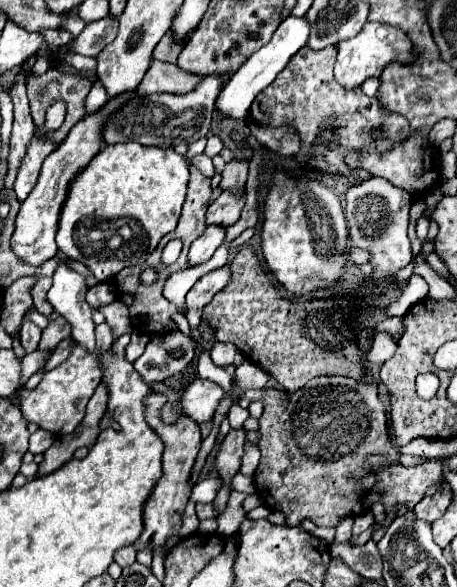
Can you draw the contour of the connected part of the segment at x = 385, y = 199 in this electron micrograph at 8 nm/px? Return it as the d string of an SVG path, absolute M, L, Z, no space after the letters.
M374 176L346 190L344 214L348 222L350 242L352 246L370 252L370 264L374 268L372 274L386 286L392 286L396 274L412 260L412 242L408 236L410 206L410 194L406 190L400 190L398 186L392 186L392 182L388 182L386 178Z

